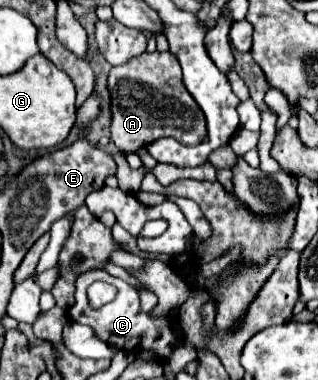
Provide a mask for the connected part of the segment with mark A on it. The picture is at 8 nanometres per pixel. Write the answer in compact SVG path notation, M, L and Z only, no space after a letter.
M144 52L132 58L128 64L114 66L108 76L108 88L112 96L112 142L124 152L136 152L162 136L172 136L180 144L194 146L204 138L204 114L192 96L186 92L184 82L180 80L180 64L176 64L176 56L172 52Z

